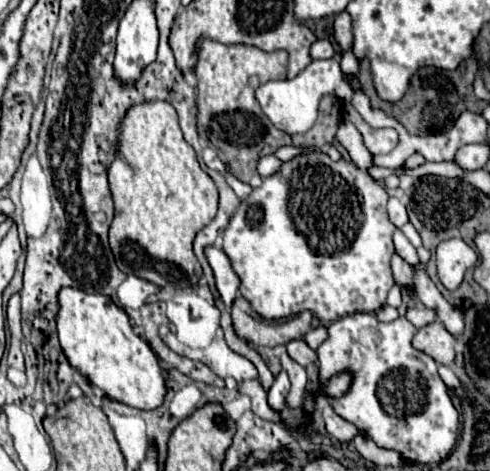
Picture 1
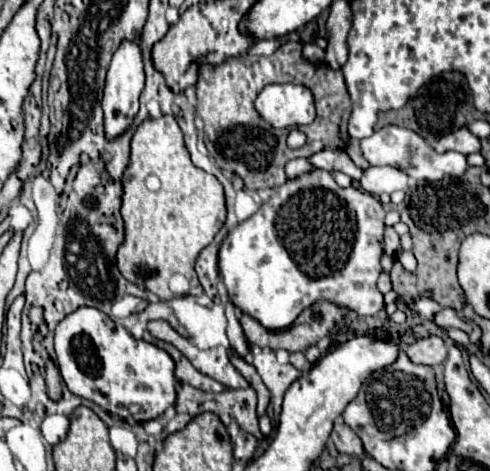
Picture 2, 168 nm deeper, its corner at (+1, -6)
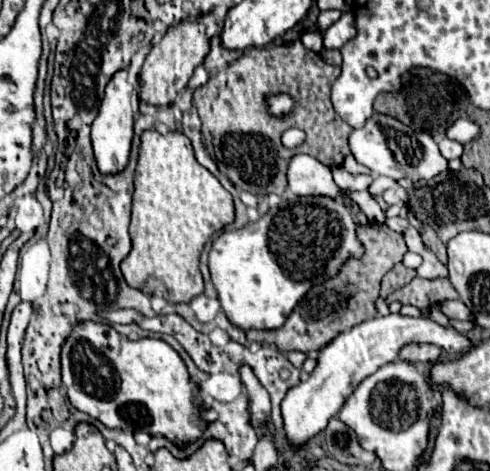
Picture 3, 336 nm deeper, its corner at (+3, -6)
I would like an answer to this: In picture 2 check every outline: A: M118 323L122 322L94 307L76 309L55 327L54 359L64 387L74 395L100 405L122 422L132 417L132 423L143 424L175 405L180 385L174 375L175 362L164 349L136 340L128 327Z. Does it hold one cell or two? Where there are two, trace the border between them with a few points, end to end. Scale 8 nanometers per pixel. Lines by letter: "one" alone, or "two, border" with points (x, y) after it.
A: one

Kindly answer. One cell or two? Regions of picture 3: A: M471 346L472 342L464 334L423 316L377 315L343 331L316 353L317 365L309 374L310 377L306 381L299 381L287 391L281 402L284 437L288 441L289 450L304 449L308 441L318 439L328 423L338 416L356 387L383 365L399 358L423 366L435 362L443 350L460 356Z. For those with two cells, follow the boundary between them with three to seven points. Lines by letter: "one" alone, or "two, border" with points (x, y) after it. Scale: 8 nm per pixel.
A: two, border (442, 350), (432, 343), (410, 343), (406, 344), (399, 351), (398, 357)

